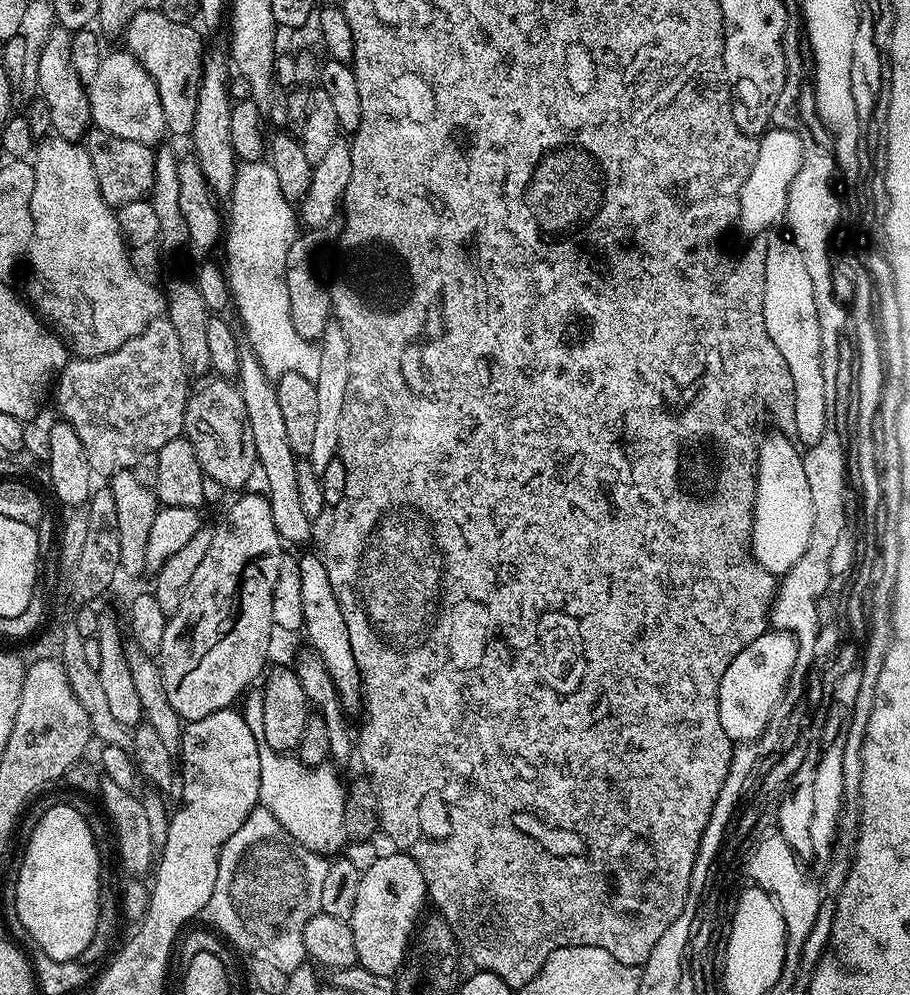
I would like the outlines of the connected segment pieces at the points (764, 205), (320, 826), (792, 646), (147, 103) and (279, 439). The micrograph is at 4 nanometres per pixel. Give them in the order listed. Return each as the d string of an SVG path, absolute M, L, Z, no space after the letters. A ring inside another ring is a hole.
M769 127L759 137L758 154L754 158L754 166L742 182L740 191L740 219L738 228L744 232L764 232L772 223L783 217L788 201L790 182L794 182L794 174L802 166L802 141L795 131Z
M260 694L243 697L242 715L250 726L254 738L258 740L260 759L260 804L270 809L274 818L302 846L321 854L336 852L346 844L344 834L345 781L340 781L337 769L325 762L316 767L308 767L292 754L276 752L265 742L263 736L263 698Z
M783 630L763 632L730 666L726 666L726 674L722 674L722 682L718 686L718 714L722 718L722 730L733 742L755 742L763 736L773 712L777 711L780 699L785 699L789 680L796 667L796 637Z
M109 51L105 55L102 66L98 66L98 74L94 82L90 82L86 87L92 111L92 124L99 131L109 132L111 136L118 138L130 138L130 142L142 142L149 146L159 145L163 141L160 139L166 136L166 117L162 114L162 98L158 98L158 86L154 86L154 78L150 78L148 71L131 52Z
M248 346L240 349L238 387L242 394L242 402L246 402L246 414L250 418L250 430L254 434L258 468L266 474L268 483L266 495L270 502L270 514L274 518L274 526L281 541L288 543L289 540L292 544L304 544L311 538L314 524L303 510L299 497L296 469L298 457L290 450L290 442L286 442L286 425L282 418L282 406L278 406L276 385L262 370L258 358Z

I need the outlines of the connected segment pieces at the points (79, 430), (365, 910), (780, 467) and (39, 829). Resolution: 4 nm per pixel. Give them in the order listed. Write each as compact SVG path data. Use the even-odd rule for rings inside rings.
M161 318L150 322L150 326L146 326L146 330L142 330L142 334L130 338L130 342L122 342L122 346L118 346L118 350L114 350L110 354L76 356L69 359L54 381L54 396L56 392L56 408L60 411L59 419L63 423L74 426L74 434L78 434L82 446L86 446L86 458L90 462L93 473L100 475L101 472L104 478L111 478L115 472L131 470L138 462L138 458L142 458L151 452L156 452L162 446L166 446L166 442L170 442L182 435L184 432L184 415L186 414L186 406L190 395L188 380L190 380L190 374L186 370L186 366L182 366L182 349L180 349L178 343L178 334L174 331L174 326L167 318Z
M392 850L389 856L380 856L369 868L365 867L360 873L358 898L354 898L354 910L350 917L357 965L370 970L370 974L395 977L404 966L404 957L408 955L427 900L428 887L422 878L422 870L418 870L414 858L410 858L408 853Z
M768 436L759 441L756 502L752 513L750 551L757 562L777 578L783 577L806 554L812 544L816 517L801 449L789 440L784 436Z
M60 804L43 814L28 838L28 846L23 849L21 873L17 882L17 910L23 926L30 930L33 942L62 964L76 962L84 955L87 947L93 946L96 927L99 922L99 898L102 878L99 852L95 846L87 819L70 804Z

